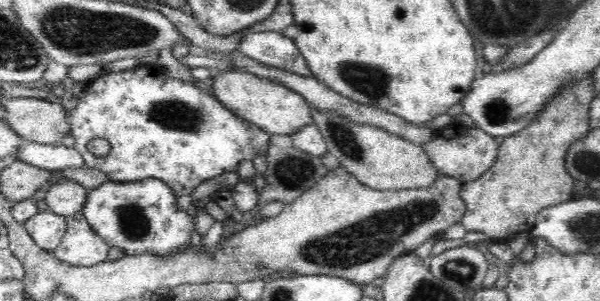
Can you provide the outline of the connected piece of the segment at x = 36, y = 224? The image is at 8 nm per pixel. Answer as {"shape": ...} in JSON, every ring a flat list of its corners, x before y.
{"shape":[[48,211,37,212,23,223,34,242,45,251,53,252,67,230,65,216]]}

